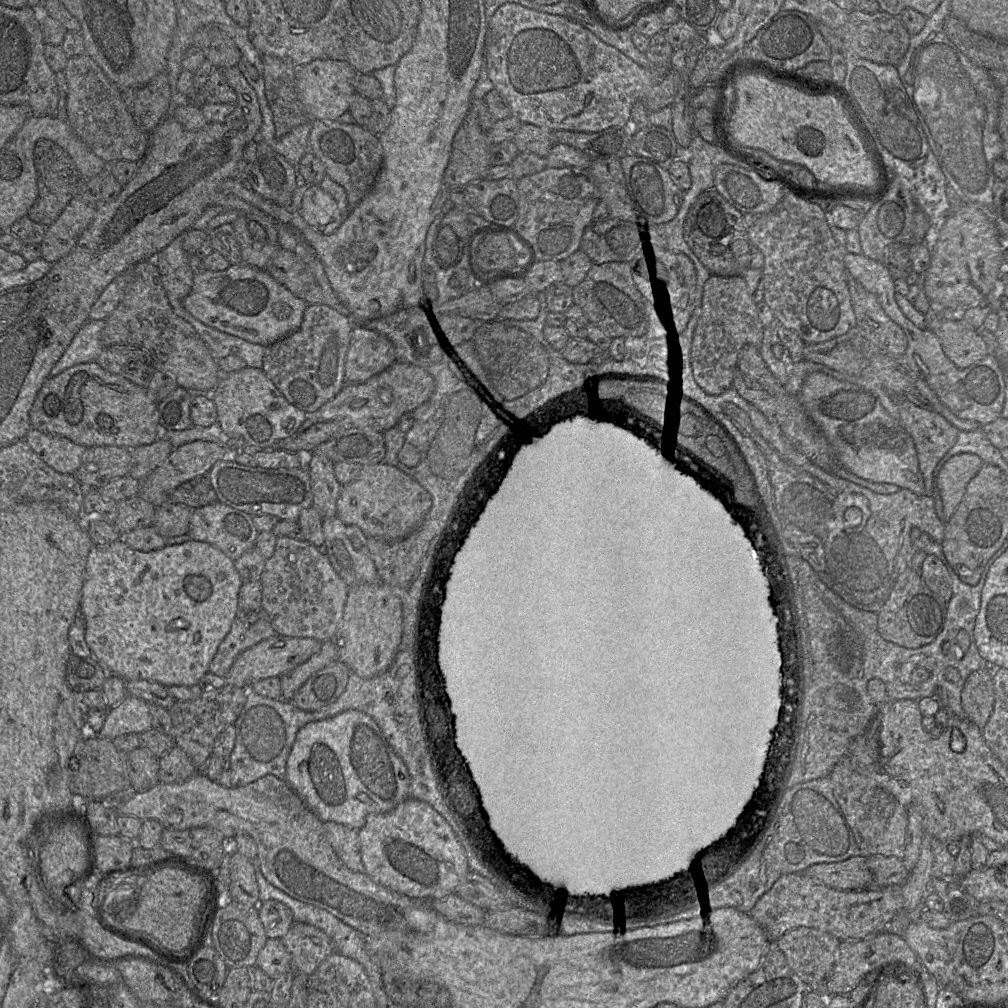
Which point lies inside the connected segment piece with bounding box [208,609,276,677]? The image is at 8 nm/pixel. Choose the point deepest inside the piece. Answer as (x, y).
(248, 628)

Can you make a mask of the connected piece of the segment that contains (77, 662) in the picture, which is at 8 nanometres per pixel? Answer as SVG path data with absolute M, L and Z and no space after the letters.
M71 654L66 665L66 682L76 694L101 689L109 676L106 668L94 656L81 658Z

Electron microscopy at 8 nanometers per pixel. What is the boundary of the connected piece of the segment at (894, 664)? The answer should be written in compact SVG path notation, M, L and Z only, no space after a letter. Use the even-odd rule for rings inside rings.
M922 533L913 543L913 550L939 558L946 566L952 583L952 596L947 602L947 612L941 632L931 643L914 649L901 647L883 639L878 631L877 613L850 605L820 580L806 560L797 556L785 555L800 618L804 653L804 702L801 711L801 729L792 772L786 781L787 789L800 783L830 777L836 763L847 754L852 741L867 728L876 715L877 703L869 696L867 690L868 682L872 679L880 679L885 684L887 695L891 700L909 699L918 702L922 698L936 698L941 705L946 707L946 710L960 719L967 720L961 703L965 681L973 671L991 667L979 654L974 640L974 627L980 610L981 592L991 565L983 569L979 582L971 586L962 582L954 572L946 560L941 543L933 540L926 533ZM960 630L966 631L969 637L970 644L967 651L963 651L957 645L956 635ZM948 667L958 670L958 681L951 682L946 679L945 672Z

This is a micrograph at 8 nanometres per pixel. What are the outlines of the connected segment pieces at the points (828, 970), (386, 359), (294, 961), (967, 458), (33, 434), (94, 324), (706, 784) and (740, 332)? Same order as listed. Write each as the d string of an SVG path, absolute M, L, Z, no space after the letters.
M799 927L785 933L775 945L785 955L789 967L809 986L810 990L827 998L827 980L832 973L840 942L838 938L827 932Z
M354 325L344 363L345 384L360 384L396 362L394 346L384 335Z
M294 922L281 940L290 954L291 967L307 976L336 952L333 941L322 930L301 922Z
M960 453L950 457L940 468L936 490L940 494L944 522L947 522L961 502L968 483L978 473L983 461L976 454Z
M32 427L25 440L47 465L63 474L76 472L87 449L65 437L46 434Z
M104 320L86 322L51 369L50 377L56 376L74 365L95 361L104 348L100 342L100 334L104 324Z
M577 416L555 425L550 432L529 442L514 457L497 492L487 502L479 519L469 531L462 548L455 555L446 583L441 607L438 660L445 679L446 693L454 716L455 742L479 788L482 805L492 830L506 851L525 864L542 881L565 888L572 895L607 895L628 887L657 883L689 868L713 842L731 829L757 789L766 761L781 706L781 655L777 623L769 604L769 582L759 557L743 528L733 520L723 504L703 489L691 476L678 473L651 449L648 442L610 423Z
M711 275L703 285L700 316L692 338L699 386L709 395L720 395L732 387L741 349L747 344L760 347L764 329L744 278Z

